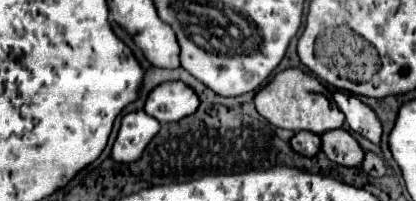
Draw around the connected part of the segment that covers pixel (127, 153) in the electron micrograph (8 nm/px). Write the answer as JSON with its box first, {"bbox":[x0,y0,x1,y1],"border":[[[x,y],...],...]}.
{"bbox":[112,112,160,162],"border":[[[128,112],[122,118],[112,158],[116,162],[134,162],[142,156],[142,150],[152,140],[152,136],[160,130],[160,122],[156,118],[150,118],[146,112]]]}

